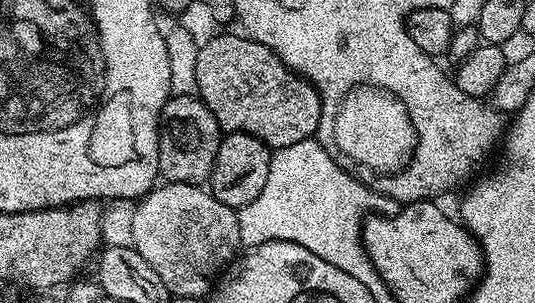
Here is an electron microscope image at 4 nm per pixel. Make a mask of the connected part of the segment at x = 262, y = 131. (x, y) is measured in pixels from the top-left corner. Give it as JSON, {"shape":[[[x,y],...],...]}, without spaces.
{"shape":[[[236,31],[225,32],[222,36],[213,36],[209,41],[202,43],[197,50],[195,58],[195,82],[197,83],[196,95],[207,106],[207,110],[211,110],[211,114],[215,118],[215,122],[221,127],[222,133],[226,132],[242,132],[243,134],[251,134],[255,138],[259,138],[270,150],[276,150],[283,146],[291,146],[294,142],[303,142],[310,139],[316,133],[319,125],[321,125],[321,95],[318,94],[316,88],[309,83],[303,76],[291,71],[291,69],[280,60],[271,50],[267,50],[267,46],[263,46],[263,42],[255,42],[250,36],[238,34]]]}

